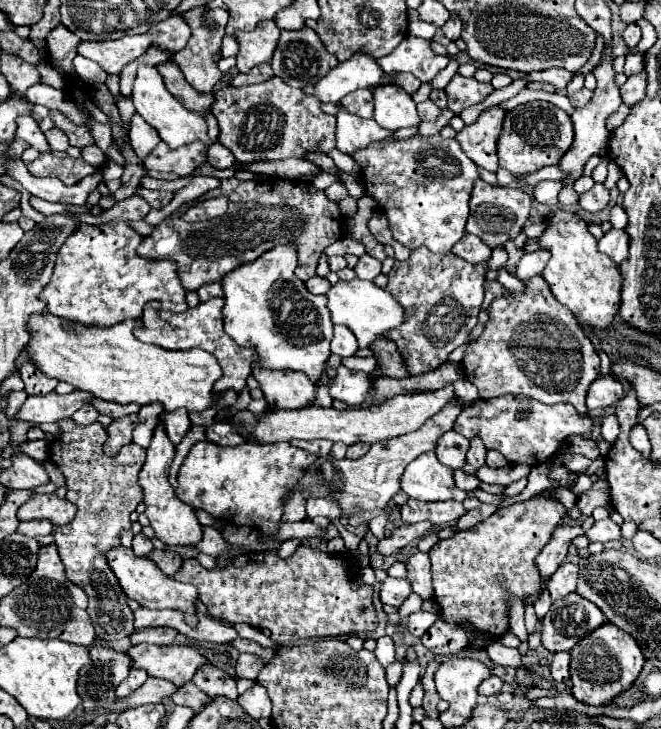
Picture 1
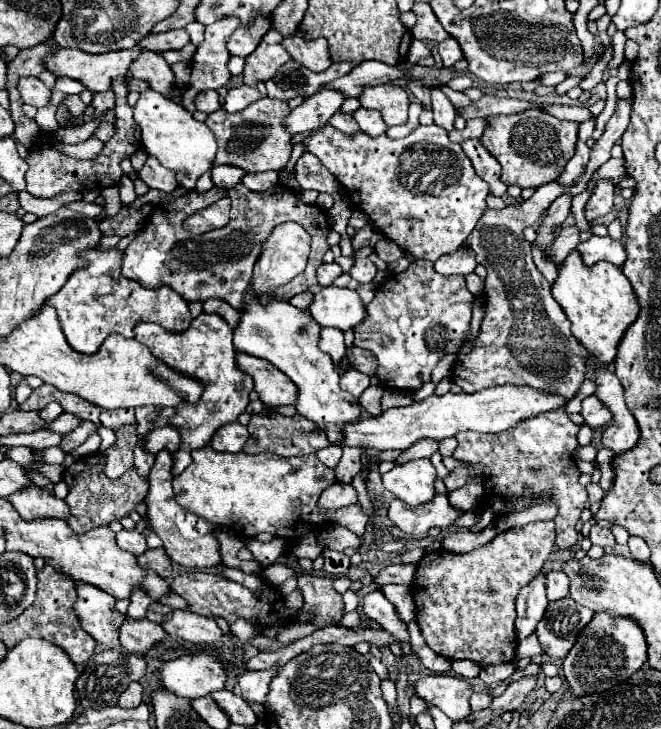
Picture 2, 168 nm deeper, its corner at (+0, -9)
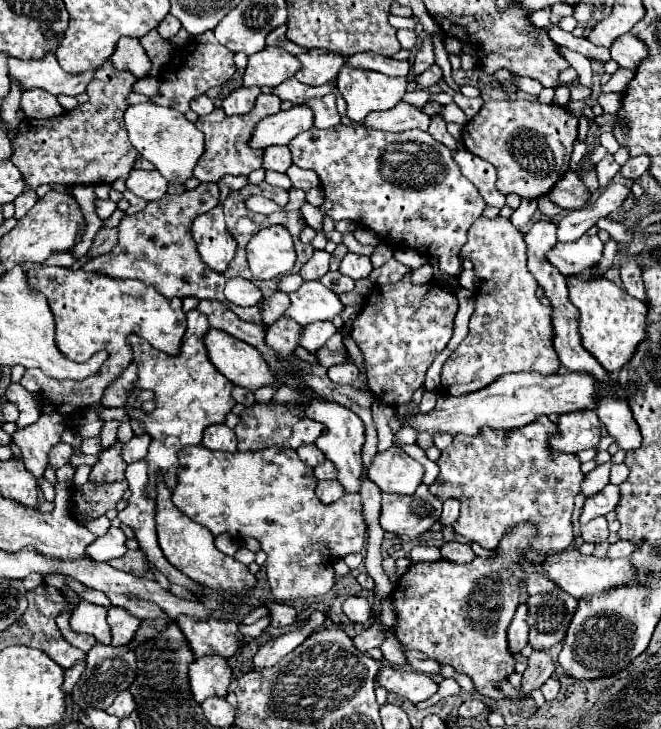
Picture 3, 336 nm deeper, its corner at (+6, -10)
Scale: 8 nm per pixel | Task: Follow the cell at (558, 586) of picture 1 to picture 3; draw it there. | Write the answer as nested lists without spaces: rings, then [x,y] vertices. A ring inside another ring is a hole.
[[[539,572],[529,574],[525,582],[527,582],[527,592],[529,592],[529,596],[541,594],[541,592],[553,592],[553,590],[557,588],[555,582],[551,582],[545,574],[539,574]]]

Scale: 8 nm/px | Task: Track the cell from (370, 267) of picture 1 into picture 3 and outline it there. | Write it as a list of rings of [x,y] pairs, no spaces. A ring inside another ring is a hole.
[[[349,252],[343,260],[341,260],[341,266],[339,266],[339,272],[353,278],[353,280],[361,280],[361,278],[367,278],[371,274],[371,260],[367,256],[359,256],[359,254],[353,254]]]

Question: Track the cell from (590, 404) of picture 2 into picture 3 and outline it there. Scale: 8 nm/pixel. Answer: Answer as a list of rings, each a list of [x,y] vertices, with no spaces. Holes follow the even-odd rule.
[[[579,410],[559,416],[559,436],[551,440],[553,450],[579,452],[595,448],[601,438],[601,422],[595,410]]]

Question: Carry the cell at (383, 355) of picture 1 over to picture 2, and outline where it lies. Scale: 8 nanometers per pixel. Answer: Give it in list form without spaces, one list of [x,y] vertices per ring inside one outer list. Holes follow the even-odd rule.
[[[351,347],[351,349],[345,351],[345,357],[347,357],[347,363],[349,363],[353,369],[357,369],[357,371],[369,375],[369,377],[375,375],[377,363],[375,363],[375,357],[373,357],[369,351],[359,349],[359,347]]]

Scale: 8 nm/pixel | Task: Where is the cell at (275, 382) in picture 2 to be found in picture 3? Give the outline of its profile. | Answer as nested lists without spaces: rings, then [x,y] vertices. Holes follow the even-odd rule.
[[[209,328],[205,344],[213,366],[223,372],[225,378],[229,378],[235,386],[257,392],[259,388],[271,386],[275,382],[275,376],[257,348],[215,328]]]

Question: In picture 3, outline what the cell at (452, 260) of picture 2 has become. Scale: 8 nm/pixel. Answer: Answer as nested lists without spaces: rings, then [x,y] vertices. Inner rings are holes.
[[[427,262],[427,264],[423,264],[421,268],[413,270],[415,282],[431,282],[431,280],[433,280],[433,270],[435,270],[435,266],[433,266],[431,262]]]

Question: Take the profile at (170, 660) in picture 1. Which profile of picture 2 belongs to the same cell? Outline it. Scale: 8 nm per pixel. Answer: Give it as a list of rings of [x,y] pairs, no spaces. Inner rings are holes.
[[[183,655],[165,661],[159,669],[159,683],[169,691],[197,699],[225,687],[227,671],[215,655]]]

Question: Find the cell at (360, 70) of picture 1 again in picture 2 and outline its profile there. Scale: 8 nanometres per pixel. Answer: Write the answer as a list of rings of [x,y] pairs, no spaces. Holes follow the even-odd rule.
[[[319,91],[313,97],[307,97],[299,107],[291,109],[289,117],[285,119],[285,129],[289,129],[291,135],[315,131],[323,127],[333,113],[339,111],[343,101],[345,97],[339,91]]]

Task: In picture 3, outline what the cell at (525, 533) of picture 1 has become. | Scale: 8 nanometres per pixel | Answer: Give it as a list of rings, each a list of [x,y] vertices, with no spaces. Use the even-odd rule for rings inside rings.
[[[521,522],[501,538],[491,558],[475,556],[475,560],[467,564],[457,564],[443,558],[435,562],[411,564],[409,570],[401,576],[399,588],[395,586],[393,590],[393,606],[397,612],[397,622],[393,632],[399,638],[399,642],[405,648],[419,650],[429,658],[441,664],[449,664],[457,672],[467,674],[473,680],[475,690],[479,694],[489,698],[505,698],[497,690],[497,684],[515,670],[515,660],[507,642],[507,628],[513,620],[515,608],[519,604],[519,590],[525,580],[523,554],[531,548],[531,540],[535,536],[537,536],[537,528],[531,526],[531,522]]]

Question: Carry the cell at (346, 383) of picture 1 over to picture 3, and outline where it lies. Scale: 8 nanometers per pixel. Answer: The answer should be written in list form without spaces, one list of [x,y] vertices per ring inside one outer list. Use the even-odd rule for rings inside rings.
[[[347,362],[347,364],[343,364],[343,366],[331,366],[331,368],[329,368],[329,378],[331,378],[335,384],[339,384],[339,386],[353,384],[353,382],[357,380],[357,376],[359,376],[359,370],[357,370],[357,366],[351,364],[351,362]]]

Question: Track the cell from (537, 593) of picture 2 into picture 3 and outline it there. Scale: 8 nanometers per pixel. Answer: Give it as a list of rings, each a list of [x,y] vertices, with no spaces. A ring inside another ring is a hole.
[[[519,604],[517,612],[515,612],[515,618],[509,626],[509,632],[507,632],[507,640],[509,640],[509,646],[511,646],[511,652],[517,654],[525,644],[527,644],[527,634],[529,634],[529,624],[527,624],[527,604]]]

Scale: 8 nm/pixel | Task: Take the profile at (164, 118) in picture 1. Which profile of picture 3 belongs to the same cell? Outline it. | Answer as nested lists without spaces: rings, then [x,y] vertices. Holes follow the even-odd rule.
[[[149,100],[127,108],[125,126],[133,148],[145,160],[149,160],[167,178],[169,184],[185,184],[185,180],[193,176],[193,168],[203,156],[203,132],[197,130],[197,126],[183,114]]]

